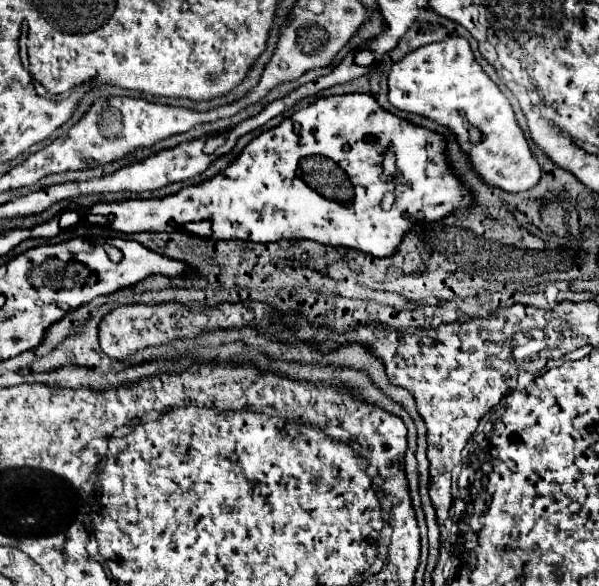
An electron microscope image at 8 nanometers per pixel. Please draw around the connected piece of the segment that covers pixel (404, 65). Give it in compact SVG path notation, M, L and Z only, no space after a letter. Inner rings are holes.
M449 37L407 53L391 67L387 85L391 105L407 113L425 115L455 133L459 149L467 155L471 169L485 185L509 193L527 191L537 185L541 177L539 163L515 121L509 101L481 71L467 39ZM471 129L479 131L479 141L471 139Z

